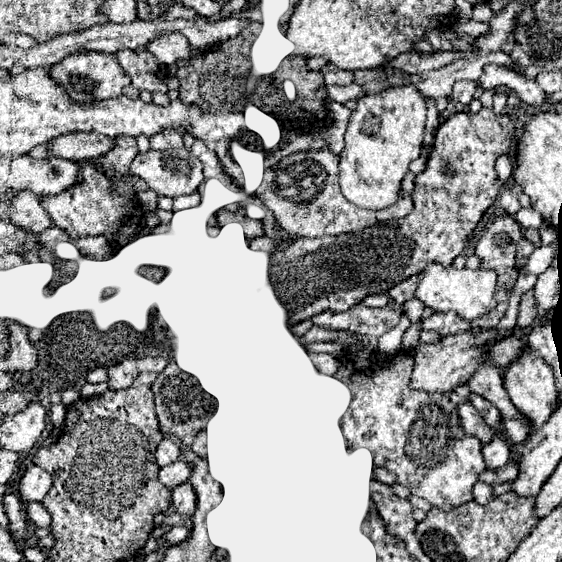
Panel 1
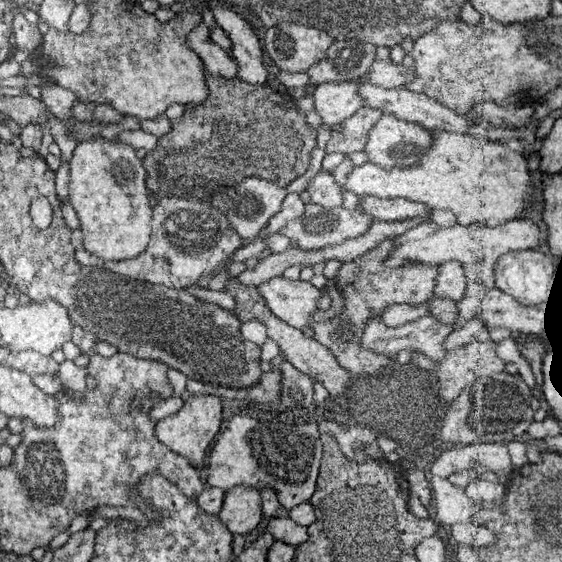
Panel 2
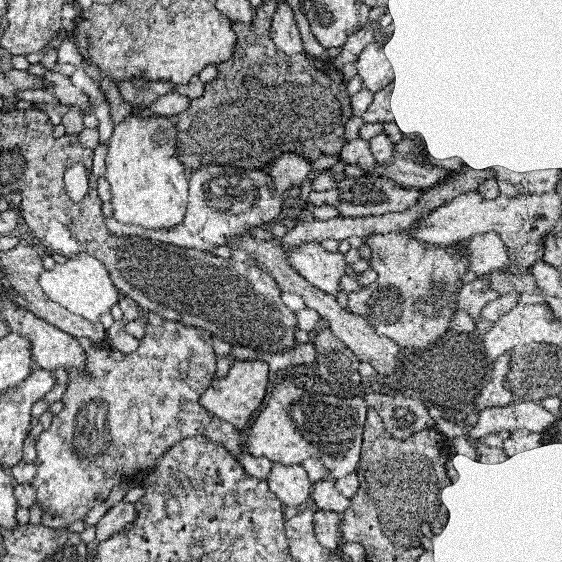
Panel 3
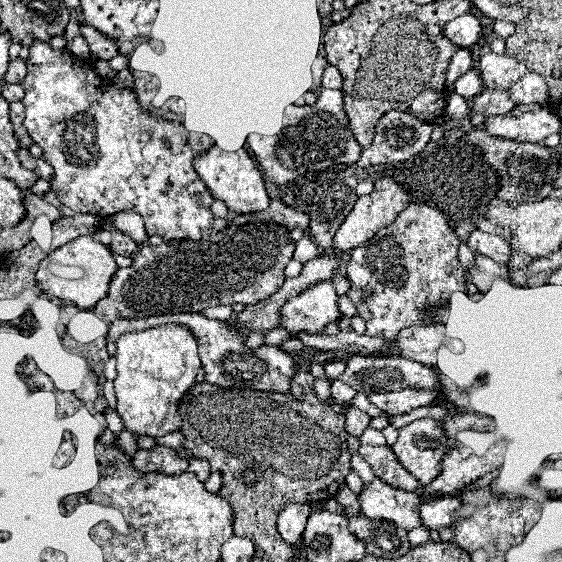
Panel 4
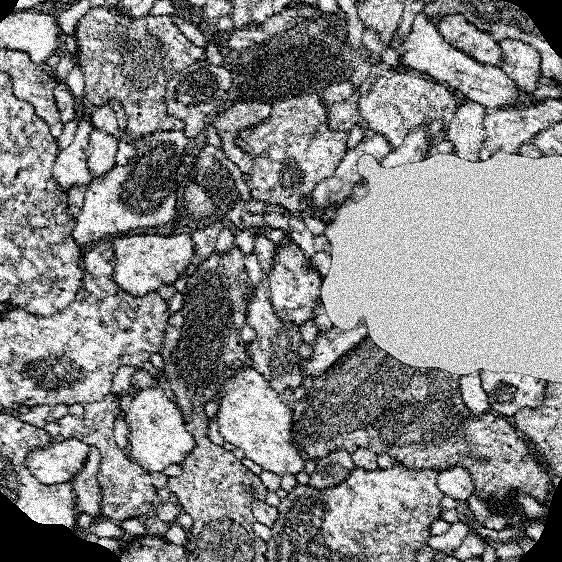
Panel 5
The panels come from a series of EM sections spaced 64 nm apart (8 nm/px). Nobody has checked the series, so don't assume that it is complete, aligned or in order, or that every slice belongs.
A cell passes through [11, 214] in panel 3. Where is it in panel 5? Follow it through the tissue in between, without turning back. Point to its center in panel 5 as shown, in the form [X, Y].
[168, 512]

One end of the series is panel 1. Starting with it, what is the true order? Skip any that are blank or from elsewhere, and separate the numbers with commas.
1, 2, 3, 4, 5

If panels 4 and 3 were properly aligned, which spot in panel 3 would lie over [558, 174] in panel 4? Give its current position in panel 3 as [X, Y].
[560, 371]

